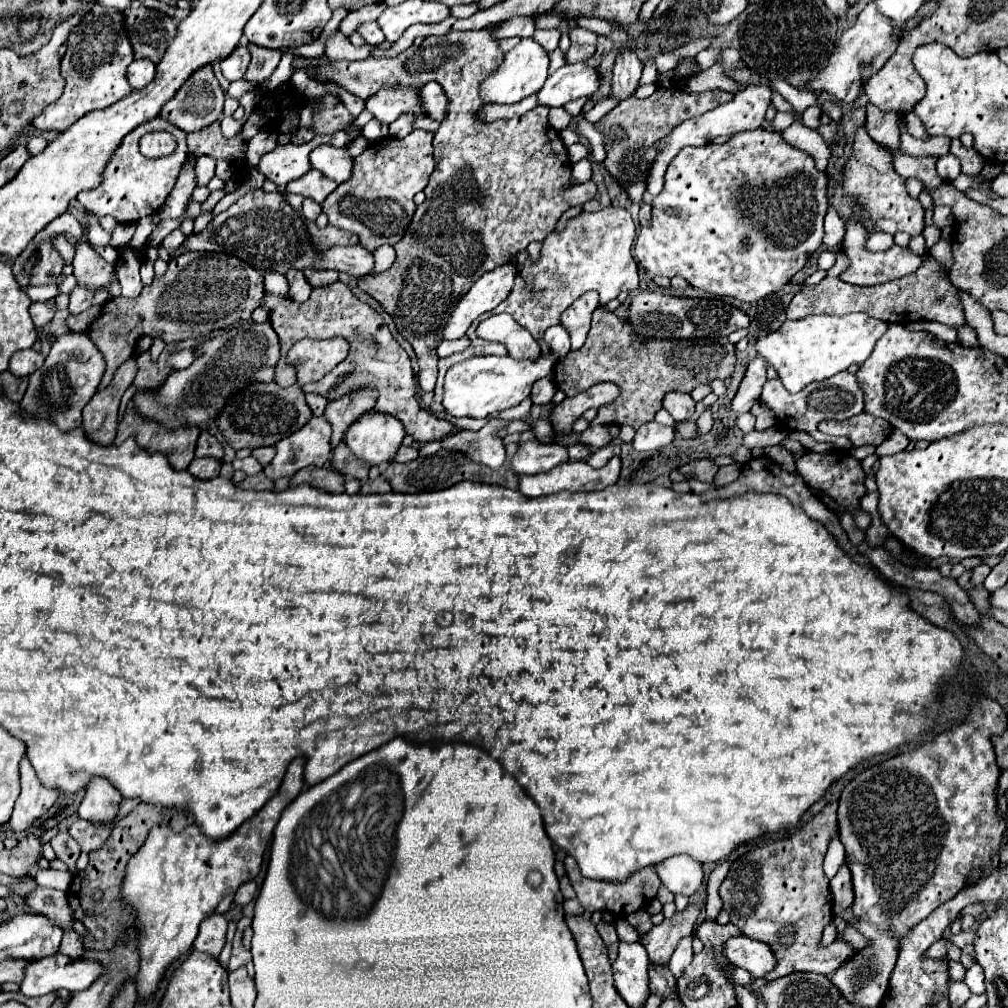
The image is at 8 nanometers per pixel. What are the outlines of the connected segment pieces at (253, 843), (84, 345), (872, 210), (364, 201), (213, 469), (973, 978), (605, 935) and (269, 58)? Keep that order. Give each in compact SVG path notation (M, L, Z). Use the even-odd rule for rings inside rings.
M287 773L279 795L275 795L275 799L267 805L267 823L257 823L257 817L249 819L225 839L207 837L197 825L187 825L187 829L181 833L175 833L167 825L155 825L151 829L141 851L137 851L137 855L133 855L129 861L125 887L121 889L137 913L141 969L135 983L141 997L149 997L157 989L171 961L191 949L199 923L211 913L225 913L233 903L235 889L241 883L257 877L261 871L263 853L271 843L273 823L277 821L273 815L279 815L281 801L291 803L297 793L297 775ZM261 825L263 829L267 825L267 831L261 831Z
M67 331L51 345L51 351L41 369L29 375L29 385L19 401L19 411L33 419L49 419L61 431L73 431L81 427L81 411L97 391L97 383L105 371L103 355L97 347L85 339L85 333Z
M865 125L855 129L851 159L843 167L843 193L849 197L851 203L859 203L869 219L875 223L875 231L883 233L899 233L905 231L909 235L917 235L923 231L923 207L917 199L907 193L905 179L893 169L893 151L875 143Z
M413 129L403 139L389 137L371 143L359 157L355 157L351 177L331 191L321 203L329 223L355 233L359 237L359 245L369 251L375 251L385 243L399 243L415 213L413 197L427 187L429 175L435 167L431 141L431 131Z
M205 457L205 459L193 459L191 465L187 467L187 471L197 477L197 479L213 479L219 475L219 469L221 469L221 463L217 459L211 459L211 457Z
M974 964L967 970L967 975L965 975L965 983L967 983L967 987L971 989L971 993L975 995L985 993L985 975L980 965Z
M601 921L601 923L597 925L597 931L599 931L601 939L605 941L605 945L607 945L607 949L609 949L609 959L615 961L615 957L617 957L617 945L619 945L619 937L617 937L617 933L615 933L615 927L613 927L611 923Z
M249 43L247 49L251 53L251 61L245 79L253 81L253 83L263 83L265 79L269 79L271 73L275 71L275 67L279 65L281 57L285 55L285 51L281 51L281 49L273 51L273 49L253 45L253 43Z

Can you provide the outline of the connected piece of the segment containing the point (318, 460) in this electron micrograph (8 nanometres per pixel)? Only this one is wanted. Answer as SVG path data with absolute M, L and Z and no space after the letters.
M313 417L297 435L289 435L289 439L281 439L275 445L277 453L265 469L267 477L275 481L279 477L291 477L309 465L327 467L331 461L329 437L331 427L325 417Z

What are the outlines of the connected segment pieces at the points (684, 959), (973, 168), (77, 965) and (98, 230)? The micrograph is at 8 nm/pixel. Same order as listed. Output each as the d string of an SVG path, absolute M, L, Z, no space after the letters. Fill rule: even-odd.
M691 937L689 939L681 939L681 943L677 945L677 951L673 953L671 961L669 961L669 969L675 975L675 979L679 979L685 971L685 967L691 963L693 959L693 949L691 949Z
M953 139L949 152L959 157L961 167L963 167L963 173L969 173L969 175L981 173L983 165L985 165L985 159L981 159L981 155L977 155L975 149L965 149L965 147L959 143L959 139Z
M61 953L49 955L37 959L37 963L29 963L21 993L27 997L39 997L57 989L67 989L69 993L85 991L105 973L105 969L107 967L95 959L71 959Z
M85 211L83 215L85 221L85 231L87 231L87 241L93 245L107 245L109 243L109 233L99 225L99 217L93 215L93 211Z

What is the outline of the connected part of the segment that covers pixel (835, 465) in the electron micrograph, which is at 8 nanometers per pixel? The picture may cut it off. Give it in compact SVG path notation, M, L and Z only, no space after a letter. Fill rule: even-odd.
M829 451L829 453L803 453L797 459L797 471L805 479L807 485L813 489L819 489L823 493L829 493L837 503L841 503L847 511L853 511L859 507L859 497L865 495L865 471L861 467L861 461L855 459L847 451Z

